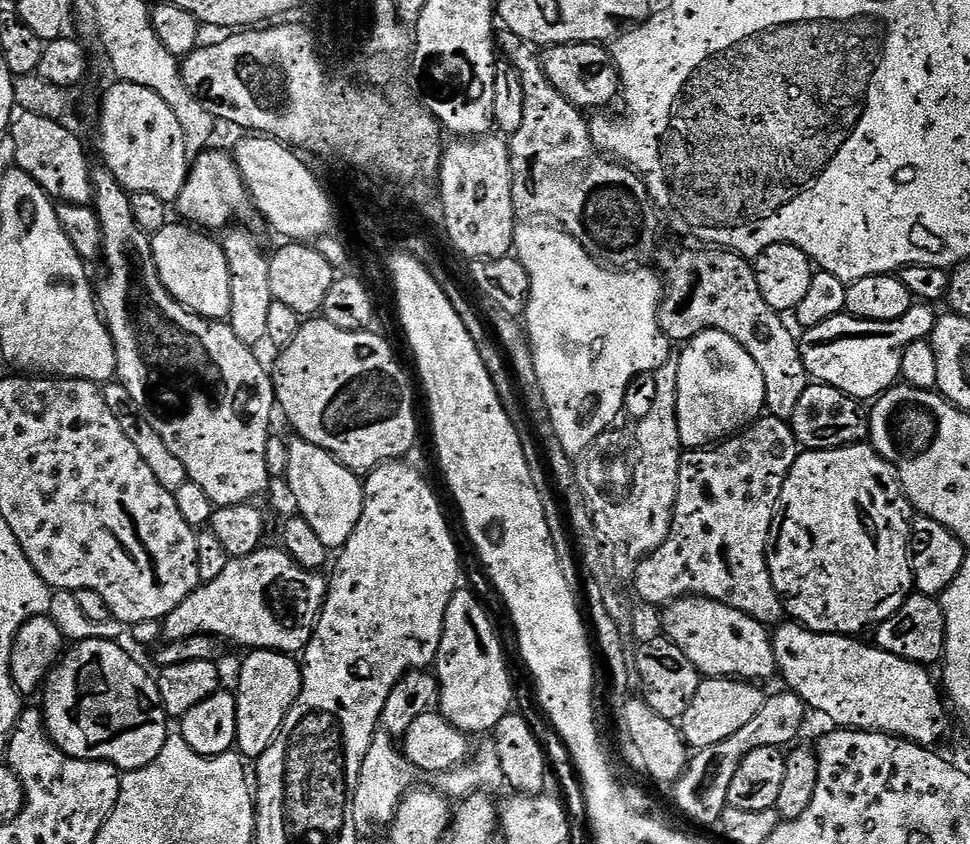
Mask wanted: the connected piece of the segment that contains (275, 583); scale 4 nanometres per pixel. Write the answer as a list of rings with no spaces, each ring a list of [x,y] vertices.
[[[261,546],[246,558],[229,559],[226,570],[214,582],[201,584],[162,621],[162,636],[165,641],[181,640],[191,636],[211,636],[217,641],[229,640],[243,650],[271,650],[289,654],[303,653],[316,629],[318,618],[328,597],[327,575],[307,572],[291,560],[288,553],[279,547]]]

